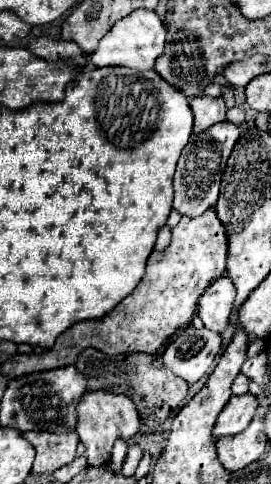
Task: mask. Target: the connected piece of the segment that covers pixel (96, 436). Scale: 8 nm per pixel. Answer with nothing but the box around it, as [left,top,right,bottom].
[79,391,141,465]

